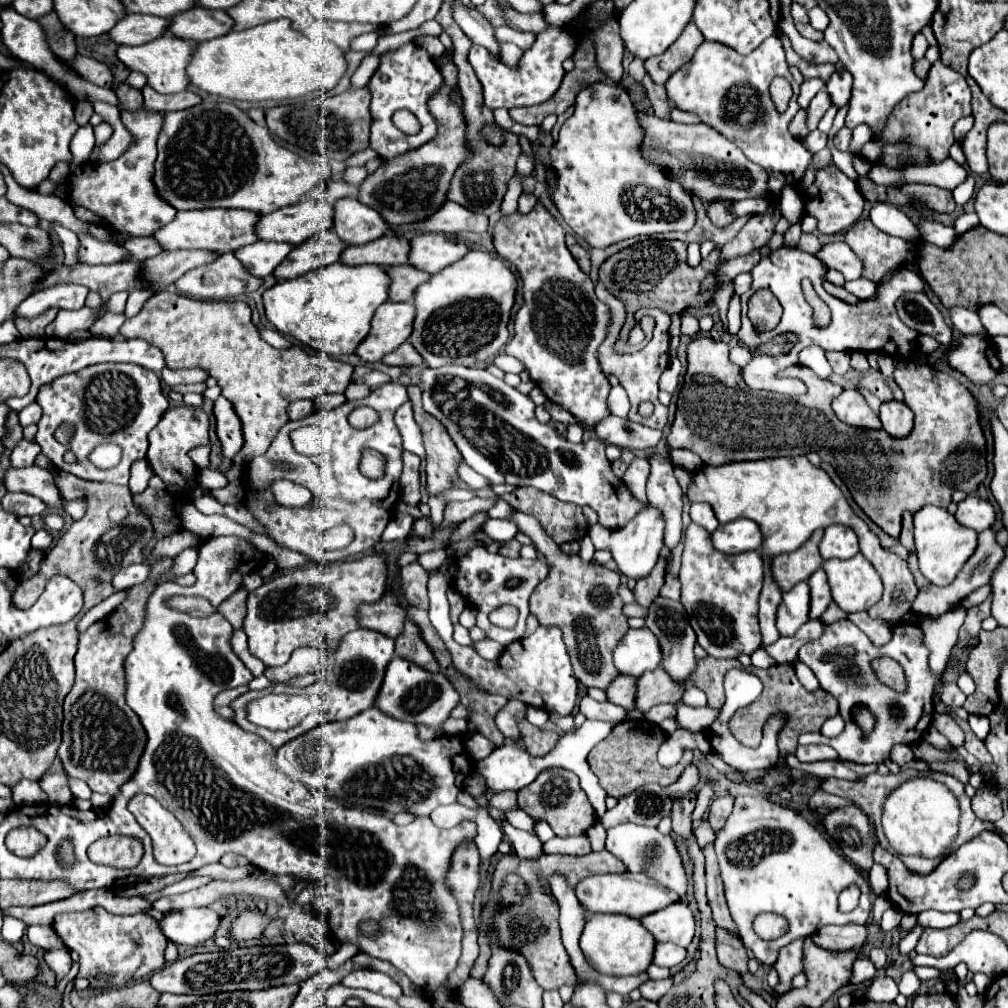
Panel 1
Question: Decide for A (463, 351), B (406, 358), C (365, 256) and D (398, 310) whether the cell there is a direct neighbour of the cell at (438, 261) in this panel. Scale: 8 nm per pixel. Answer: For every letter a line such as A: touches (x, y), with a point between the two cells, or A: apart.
A: touches (450, 264)
B: apart
C: touches (409, 250)
D: apart

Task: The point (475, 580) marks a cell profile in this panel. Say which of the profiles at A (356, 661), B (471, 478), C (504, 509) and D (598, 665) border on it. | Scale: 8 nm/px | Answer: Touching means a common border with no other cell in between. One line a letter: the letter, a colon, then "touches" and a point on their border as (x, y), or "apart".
A: apart
B: apart
C: apart
D: touches (540, 582)

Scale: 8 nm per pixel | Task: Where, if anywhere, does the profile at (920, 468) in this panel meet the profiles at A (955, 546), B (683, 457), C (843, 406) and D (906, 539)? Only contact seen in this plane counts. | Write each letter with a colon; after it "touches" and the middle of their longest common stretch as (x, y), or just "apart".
A: touches (929, 504)
B: touches (690, 451)
C: touches (844, 421)
D: touches (901, 522)

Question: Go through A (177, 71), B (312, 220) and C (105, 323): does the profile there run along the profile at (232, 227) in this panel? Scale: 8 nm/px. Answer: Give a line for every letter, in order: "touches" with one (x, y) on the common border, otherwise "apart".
A: apart
B: touches (256, 226)
C: apart

